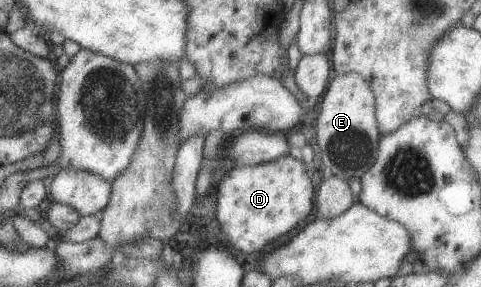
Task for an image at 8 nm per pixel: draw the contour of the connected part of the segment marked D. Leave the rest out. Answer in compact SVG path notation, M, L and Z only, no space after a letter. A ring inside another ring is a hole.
M296 153L277 161L254 166L235 165L219 186L219 219L236 249L245 253L263 253L265 245L279 241L297 229L317 207L317 187L309 173L309 164Z

